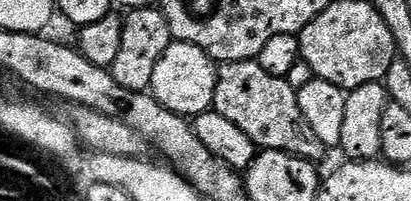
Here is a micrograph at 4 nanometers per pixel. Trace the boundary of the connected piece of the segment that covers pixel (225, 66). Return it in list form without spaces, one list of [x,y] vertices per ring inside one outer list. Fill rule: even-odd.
[[[257,60],[248,62],[223,62],[217,67],[218,79],[216,80],[216,92],[214,93],[213,109],[220,116],[224,116],[228,120],[232,120],[232,124],[236,124],[236,128],[240,128],[240,132],[244,132],[244,136],[248,136],[248,140],[252,140],[254,145],[262,150],[279,150],[280,152],[288,152],[295,154],[297,158],[307,158],[309,162],[321,163],[321,158],[328,154],[328,148],[320,140],[316,140],[316,132],[312,132],[312,128],[308,128],[308,120],[304,120],[304,112],[300,112],[300,104],[298,103],[298,91],[291,88],[284,78],[277,78],[268,72],[264,72],[264,68],[260,68]]]

